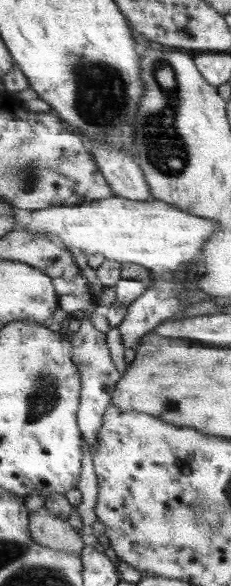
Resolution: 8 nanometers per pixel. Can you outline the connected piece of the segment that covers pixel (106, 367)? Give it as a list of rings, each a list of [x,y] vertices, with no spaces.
[[[85,311],[84,318],[81,320],[81,328],[77,333],[72,334],[71,342],[73,346],[72,358],[77,364],[81,374],[82,395],[80,413],[78,414],[78,422],[84,440],[89,444],[89,450],[93,453],[93,446],[97,444],[98,430],[103,428],[105,413],[111,407],[113,400],[113,391],[121,381],[121,372],[117,370],[109,346],[107,346],[107,334],[103,334],[97,329],[92,321],[92,314]]]

